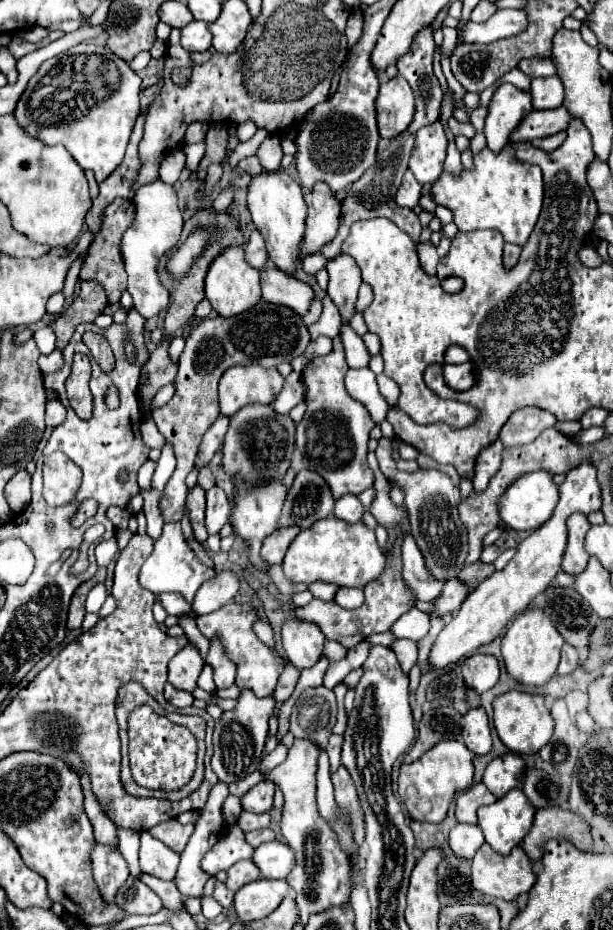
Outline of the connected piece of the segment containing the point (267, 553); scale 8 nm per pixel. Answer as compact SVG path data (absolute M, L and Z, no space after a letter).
M283 527L283 529L273 531L273 533L263 541L261 557L263 557L269 565L281 565L287 547L291 545L291 541L297 537L299 531L301 531L299 527Z

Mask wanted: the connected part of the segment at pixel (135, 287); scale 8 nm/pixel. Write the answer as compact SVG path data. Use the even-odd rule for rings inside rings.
M155 179L149 185L141 185L133 203L135 203L135 221L123 233L121 255L123 255L127 275L129 275L127 291L133 297L133 307L145 319L151 319L169 305L169 293L159 283L159 277L157 277L157 263L161 255L165 255L167 251L171 251L171 247L177 245L181 227L183 227L183 217L177 209L175 187L165 185L161 179Z

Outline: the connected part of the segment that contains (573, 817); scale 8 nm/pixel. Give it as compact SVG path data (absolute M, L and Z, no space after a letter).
M557 807L535 811L533 827L525 835L525 841L521 841L521 847L531 861L541 861L543 847L549 839L569 839L573 845L585 851L593 847L589 825L577 813Z

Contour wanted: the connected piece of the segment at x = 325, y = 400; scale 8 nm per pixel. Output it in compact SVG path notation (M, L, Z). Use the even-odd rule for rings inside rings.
M337 335L333 337L333 351L329 355L315 357L303 369L307 411L297 423L297 451L303 455L303 465L325 477L333 497L343 497L345 493L359 495L361 491L373 487L373 473L365 457L369 431L375 427L375 421L371 419L367 407L347 393L343 383L347 369L341 337Z

